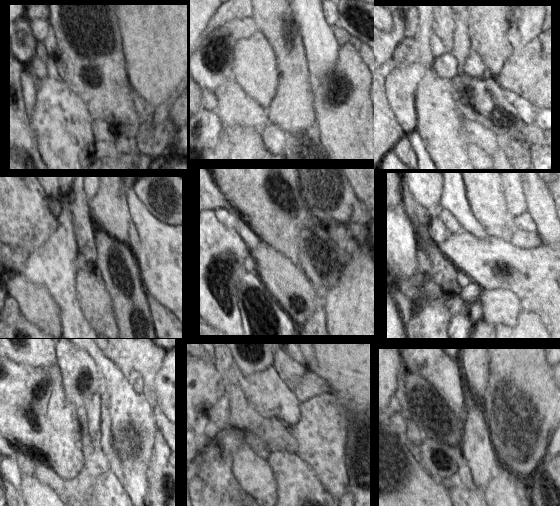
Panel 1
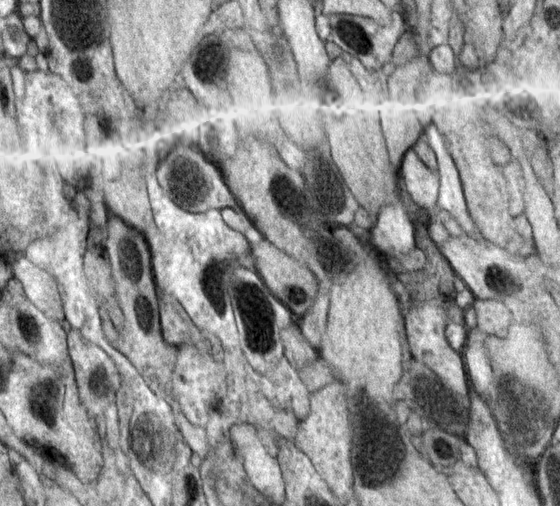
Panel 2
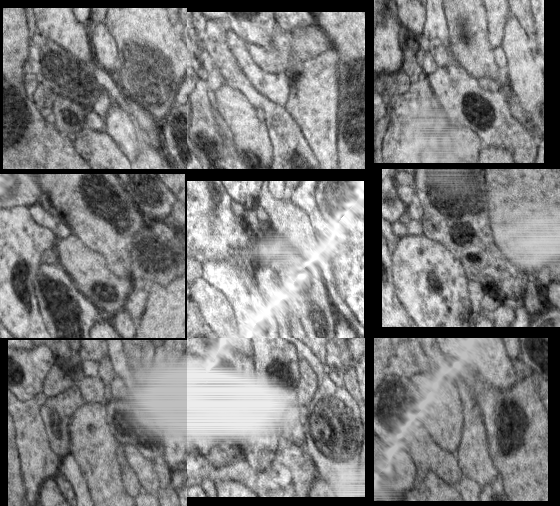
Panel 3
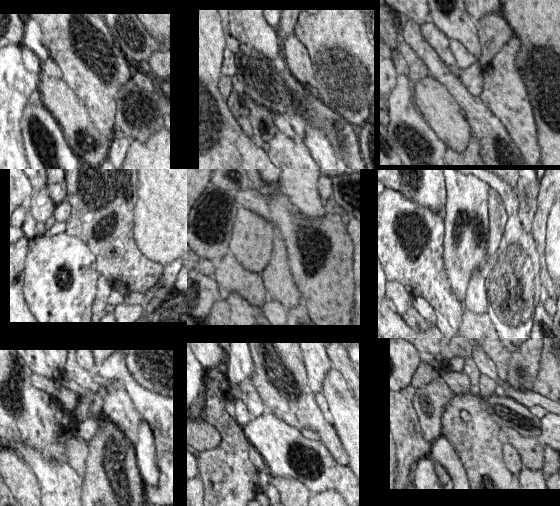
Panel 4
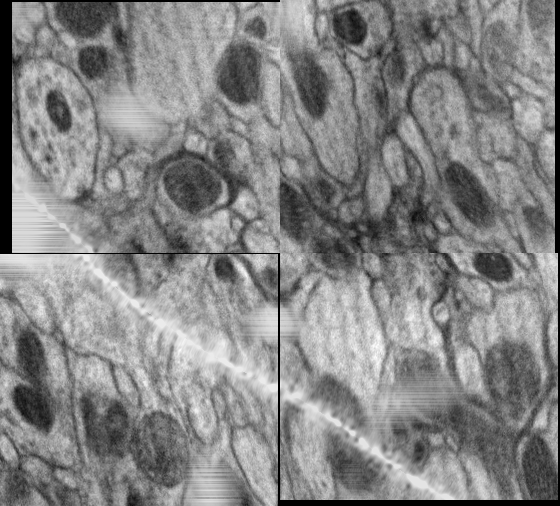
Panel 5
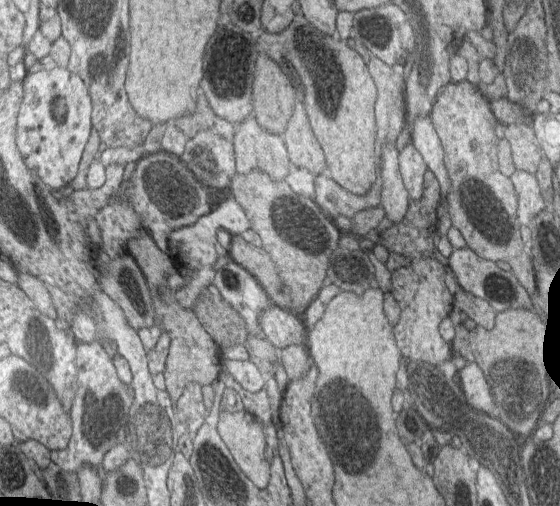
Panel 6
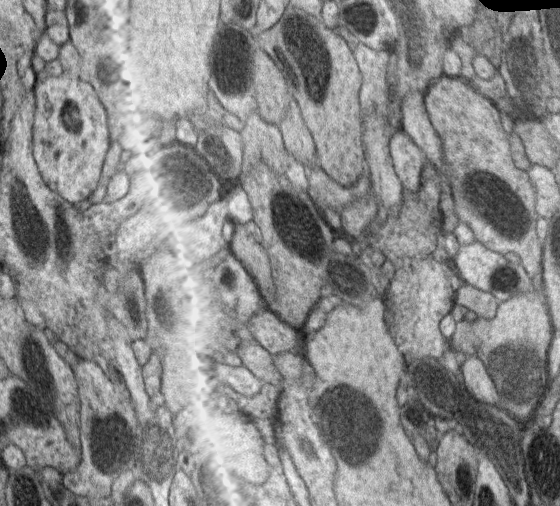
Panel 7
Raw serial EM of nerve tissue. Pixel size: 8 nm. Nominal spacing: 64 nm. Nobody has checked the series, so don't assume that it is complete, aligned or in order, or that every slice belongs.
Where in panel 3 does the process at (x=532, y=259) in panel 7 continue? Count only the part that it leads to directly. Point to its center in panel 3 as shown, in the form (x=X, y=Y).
(x=93, y=444)

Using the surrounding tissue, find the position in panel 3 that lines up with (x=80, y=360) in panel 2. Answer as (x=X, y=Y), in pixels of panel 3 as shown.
(x=260, y=344)

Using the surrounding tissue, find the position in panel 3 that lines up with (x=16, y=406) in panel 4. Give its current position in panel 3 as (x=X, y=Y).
(x=217, y=235)

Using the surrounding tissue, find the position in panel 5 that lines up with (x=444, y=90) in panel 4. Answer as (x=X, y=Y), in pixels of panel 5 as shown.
(x=259, y=444)

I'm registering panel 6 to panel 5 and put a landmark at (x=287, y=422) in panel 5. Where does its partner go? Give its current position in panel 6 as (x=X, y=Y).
(x=280, y=413)

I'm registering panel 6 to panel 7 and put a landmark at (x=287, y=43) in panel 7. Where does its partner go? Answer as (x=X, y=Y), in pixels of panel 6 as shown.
(x=297, y=50)

